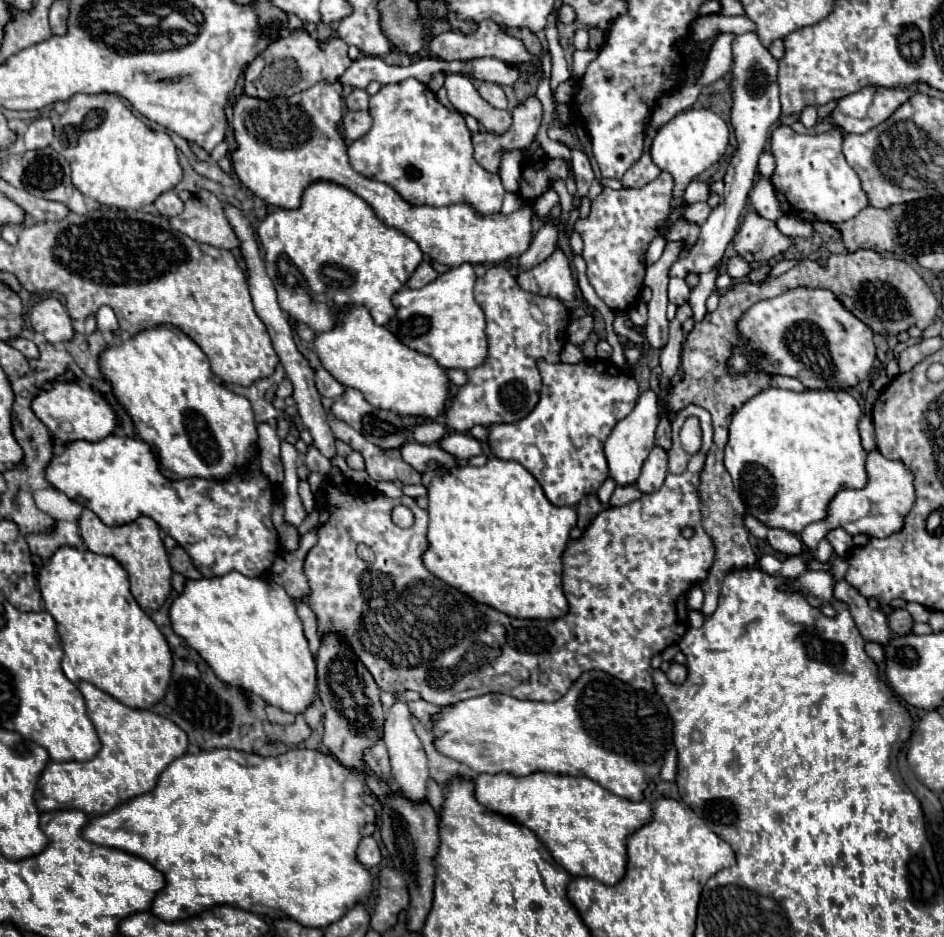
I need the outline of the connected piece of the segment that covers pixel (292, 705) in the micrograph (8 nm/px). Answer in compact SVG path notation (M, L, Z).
M237 571L211 579L187 579L183 593L171 603L169 619L173 631L211 665L223 683L251 691L287 713L303 713L315 699L315 661L309 653L309 645L291 597L275 581L245 577Z

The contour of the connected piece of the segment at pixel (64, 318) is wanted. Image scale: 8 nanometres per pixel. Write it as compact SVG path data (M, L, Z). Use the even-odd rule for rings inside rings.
M47 297L33 307L31 325L35 331L43 333L49 343L67 343L75 335L73 319L65 305L55 297Z

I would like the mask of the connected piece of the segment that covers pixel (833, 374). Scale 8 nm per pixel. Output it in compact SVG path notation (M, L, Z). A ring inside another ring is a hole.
M791 289L785 291L779 297L765 299L755 303L741 319L739 319L739 331L741 337L747 339L747 351L759 349L765 359L759 363L759 367L771 375L789 375L799 379L807 389L849 389L857 383L865 381L873 369L875 361L875 345L873 345L873 333L863 325L857 317L851 317L839 301L835 301L835 295L825 289Z

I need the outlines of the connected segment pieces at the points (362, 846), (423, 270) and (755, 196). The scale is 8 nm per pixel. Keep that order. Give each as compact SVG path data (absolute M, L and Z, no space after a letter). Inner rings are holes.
M373 837L361 839L361 843L357 847L357 861L361 865L365 865L367 869L375 867L381 861L381 853L379 853L379 847L377 847L377 843L375 843Z
M423 261L423 263L417 267L417 271L409 277L407 287L417 289L417 287L423 287L423 285L435 281L435 279L437 279L437 271L433 269L433 265L431 265L429 261Z
M761 177L759 183L755 183L755 187L751 189L751 197L749 197L749 199L751 199L755 211L757 211L761 217L769 219L769 221L775 221L775 219L779 219L779 217L783 215L771 181L767 181L767 179L763 179L763 177Z

